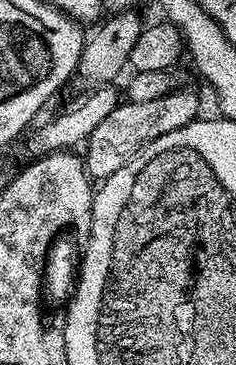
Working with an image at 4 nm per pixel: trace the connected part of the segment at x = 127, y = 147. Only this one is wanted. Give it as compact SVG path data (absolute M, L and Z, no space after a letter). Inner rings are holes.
M179 87L160 99L152 99L152 103L119 103L116 111L112 111L108 119L102 120L84 143L87 173L95 182L107 181L145 145L160 139L160 135L168 135L168 131L176 131L176 127L192 123L198 116L198 97L189 93L185 87Z

